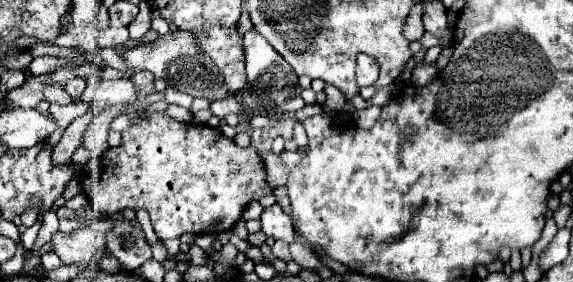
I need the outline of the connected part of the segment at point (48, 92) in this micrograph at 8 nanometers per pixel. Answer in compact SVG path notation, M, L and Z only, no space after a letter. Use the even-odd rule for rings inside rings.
M48 85L48 87L44 89L44 97L46 97L50 103L62 103L62 105L66 105L66 103L72 101L72 97L70 97L64 89L60 89L60 87L56 87L56 85Z

